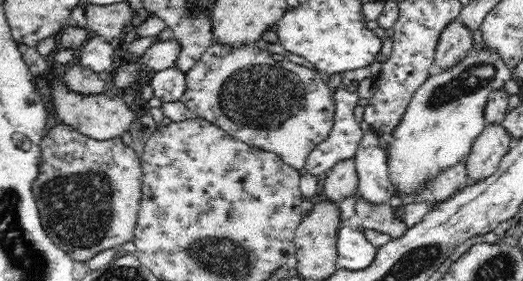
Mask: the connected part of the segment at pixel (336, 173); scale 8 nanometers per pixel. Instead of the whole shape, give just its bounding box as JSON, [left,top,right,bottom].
[323,158,359,203]

